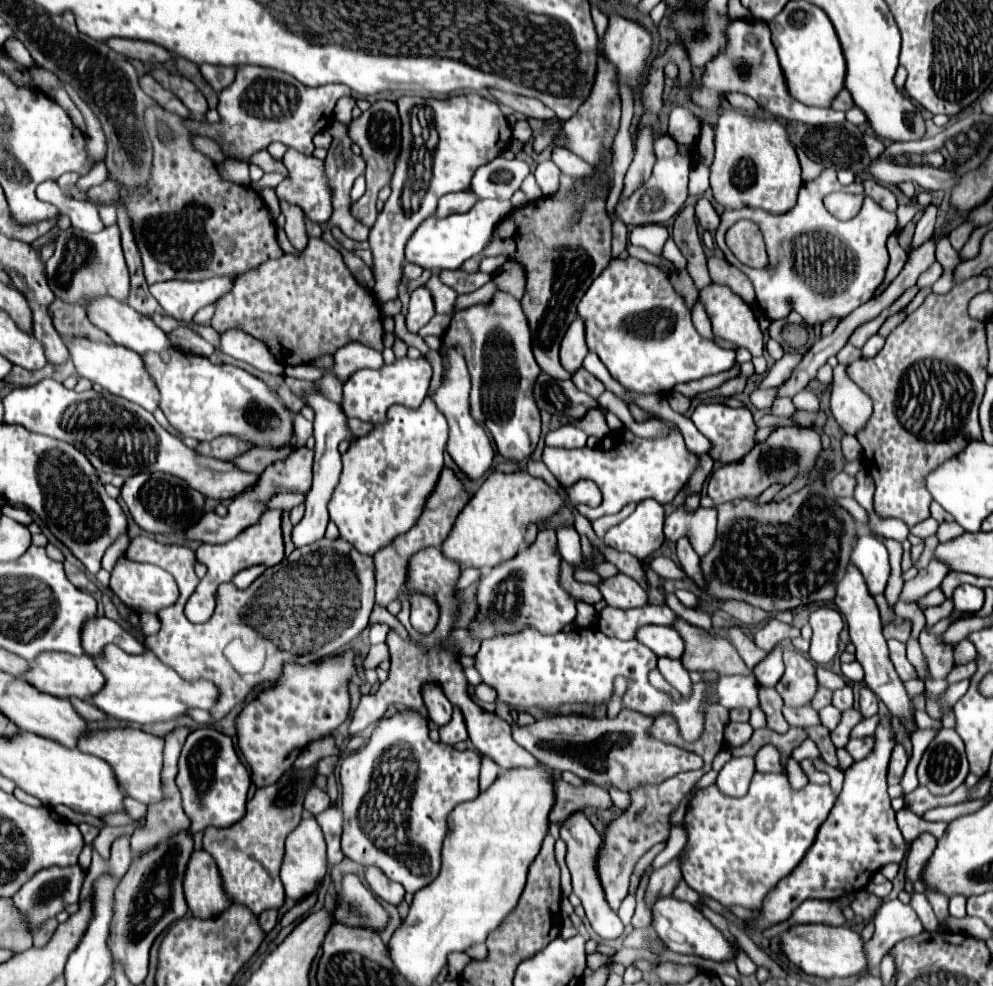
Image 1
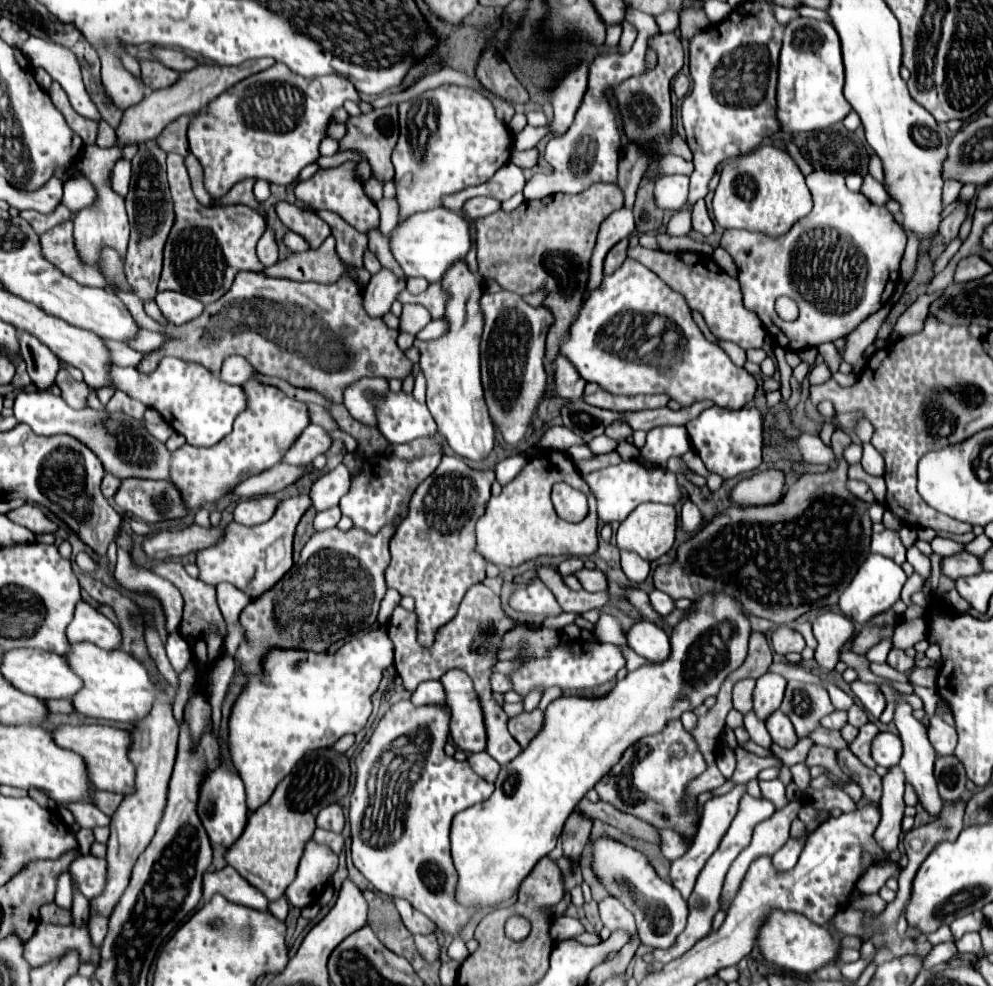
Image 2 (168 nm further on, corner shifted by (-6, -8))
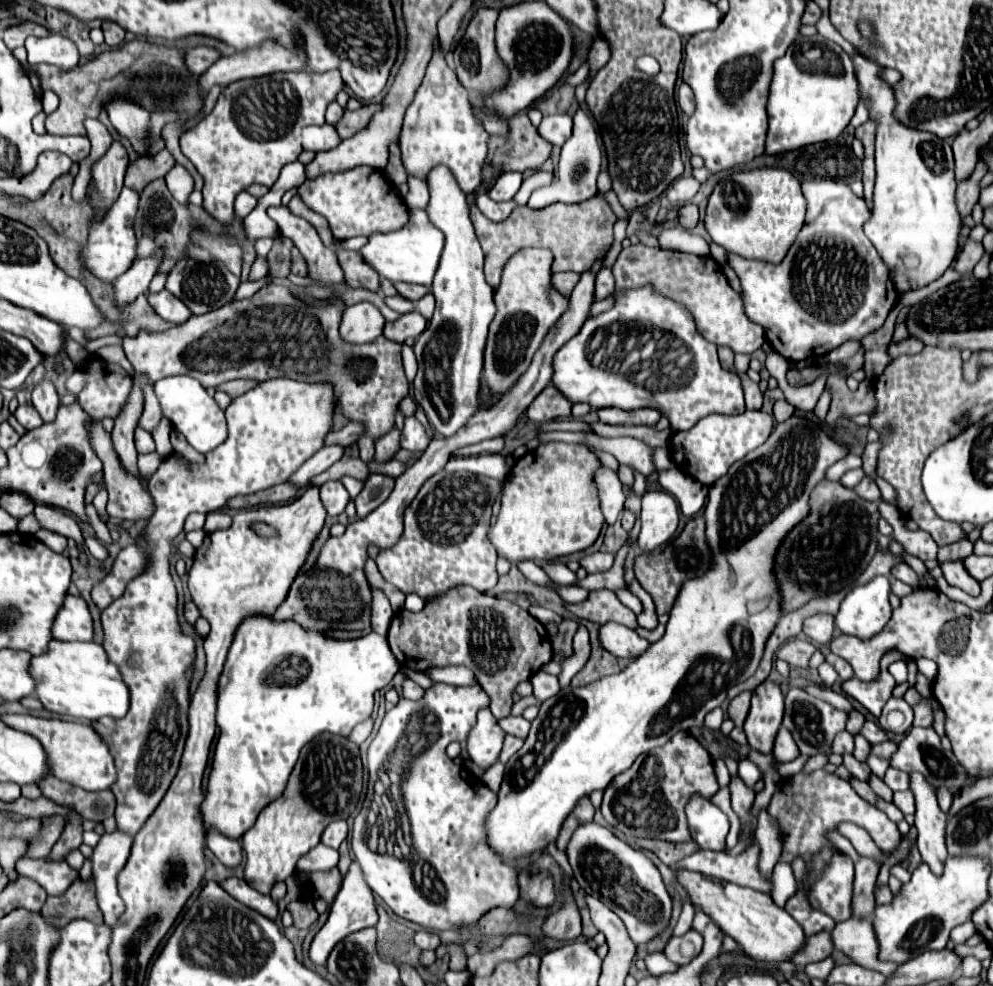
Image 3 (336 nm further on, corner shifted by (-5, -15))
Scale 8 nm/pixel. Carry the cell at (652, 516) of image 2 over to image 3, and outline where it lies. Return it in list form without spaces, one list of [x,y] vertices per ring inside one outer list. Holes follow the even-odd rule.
[[[651,490],[643,496],[641,510],[641,532],[639,546],[643,552],[651,552],[653,548],[669,542],[679,524],[679,506],[677,500],[663,490]]]

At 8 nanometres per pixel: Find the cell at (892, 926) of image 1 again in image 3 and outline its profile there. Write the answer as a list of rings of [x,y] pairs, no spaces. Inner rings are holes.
[[[967,920],[967,922],[959,924],[957,928],[953,928],[953,932],[951,932],[951,940],[953,940],[955,944],[963,944],[963,942],[967,942],[975,932],[977,932],[977,930],[975,930],[973,922]]]

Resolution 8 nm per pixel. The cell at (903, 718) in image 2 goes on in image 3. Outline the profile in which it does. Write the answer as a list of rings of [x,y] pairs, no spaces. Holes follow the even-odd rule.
[[[911,774],[911,790],[915,794],[917,812],[915,826],[919,830],[917,848],[923,862],[933,870],[935,876],[943,874],[943,864],[947,860],[945,848],[945,812],[937,804],[937,796],[933,786],[921,774]]]

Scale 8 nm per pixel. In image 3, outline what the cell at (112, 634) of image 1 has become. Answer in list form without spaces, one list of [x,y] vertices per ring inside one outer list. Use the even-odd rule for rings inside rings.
[[[65,594],[65,600],[53,620],[51,634],[55,640],[73,642],[73,640],[91,640],[93,638],[93,624],[87,604],[81,596]]]

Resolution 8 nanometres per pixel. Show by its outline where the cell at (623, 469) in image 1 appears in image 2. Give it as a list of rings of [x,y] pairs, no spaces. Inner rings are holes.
[[[622,461],[616,467],[606,467],[600,471],[594,471],[586,475],[586,483],[590,485],[596,499],[600,499],[598,507],[598,519],[604,523],[620,523],[624,521],[640,503],[652,501],[652,503],[666,503],[676,505],[682,499],[680,485],[676,481],[676,475],[662,467],[646,467],[640,461]]]

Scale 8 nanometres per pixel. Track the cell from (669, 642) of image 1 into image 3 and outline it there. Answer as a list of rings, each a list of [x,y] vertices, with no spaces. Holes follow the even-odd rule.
[[[617,622],[599,626],[599,642],[609,654],[617,658],[637,658],[641,652],[645,652],[645,646],[649,646],[649,642],[635,630],[629,630]]]

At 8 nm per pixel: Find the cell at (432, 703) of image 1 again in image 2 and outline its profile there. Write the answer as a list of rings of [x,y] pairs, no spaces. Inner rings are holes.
[[[426,681],[418,685],[412,695],[414,705],[446,705],[446,693],[440,681]]]

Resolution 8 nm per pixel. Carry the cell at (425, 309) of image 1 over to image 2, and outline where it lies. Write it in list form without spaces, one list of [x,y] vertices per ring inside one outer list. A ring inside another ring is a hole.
[[[404,305],[402,317],[400,317],[400,331],[406,331],[410,335],[416,335],[432,321],[430,313],[422,305]]]

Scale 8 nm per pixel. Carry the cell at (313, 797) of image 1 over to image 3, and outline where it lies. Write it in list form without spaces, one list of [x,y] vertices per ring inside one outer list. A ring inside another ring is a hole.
[[[345,820],[331,822],[331,824],[325,828],[325,832],[323,832],[323,836],[321,836],[321,842],[323,842],[325,846],[337,850],[339,844],[347,838],[347,832],[349,832],[349,828],[347,828],[347,822],[345,822]]]

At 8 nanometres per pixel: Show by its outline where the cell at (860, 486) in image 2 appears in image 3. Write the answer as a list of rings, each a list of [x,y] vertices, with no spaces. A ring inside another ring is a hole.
[[[865,476],[865,478],[855,486],[855,492],[857,492],[861,498],[871,500],[871,502],[877,502],[877,500],[881,498],[877,484],[875,484],[871,478],[867,478],[867,476]]]

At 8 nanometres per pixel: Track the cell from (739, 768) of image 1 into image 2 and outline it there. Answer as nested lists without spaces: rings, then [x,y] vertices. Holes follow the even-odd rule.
[[[734,785],[734,789],[730,793],[726,793],[724,797],[714,797],[714,799],[708,799],[706,805],[704,805],[704,813],[702,813],[702,819],[698,823],[698,833],[694,837],[694,843],[692,847],[678,859],[672,861],[672,867],[670,867],[670,881],[672,885],[682,893],[684,899],[690,897],[692,889],[694,889],[694,883],[702,871],[702,867],[706,865],[706,861],[710,859],[710,855],[716,851],[720,839],[724,837],[726,829],[730,827],[732,823],[732,817],[738,813],[738,807],[740,807],[740,799],[746,795],[748,791],[748,785]]]

